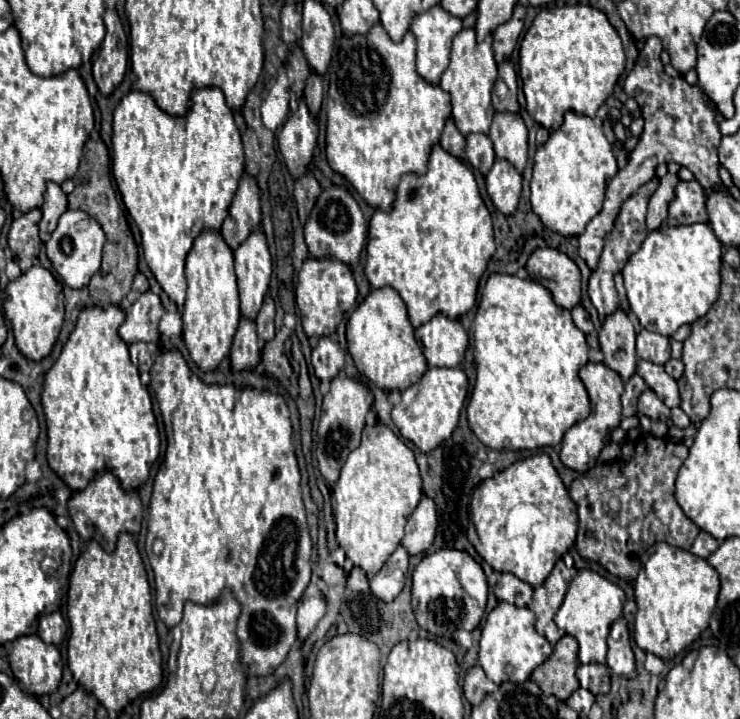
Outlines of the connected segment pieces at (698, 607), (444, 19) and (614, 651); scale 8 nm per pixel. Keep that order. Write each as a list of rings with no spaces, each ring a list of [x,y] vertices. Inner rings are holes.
[[[657,543],[635,581],[635,643],[661,659],[675,657],[689,647],[703,629],[707,629],[717,595],[719,573],[705,559],[685,549]]]
[[[441,5],[413,17],[411,31],[417,37],[417,71],[425,81],[439,83],[449,65],[451,41],[461,29],[461,19],[447,13]]]
[[[623,617],[613,623],[607,637],[607,645],[607,667],[617,677],[635,677],[635,655],[629,643],[629,627]]]

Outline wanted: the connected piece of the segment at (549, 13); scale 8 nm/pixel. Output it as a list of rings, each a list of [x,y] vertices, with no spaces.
[[[588,4],[541,9],[519,49],[519,75],[523,79],[527,113],[549,131],[561,127],[565,111],[595,117],[597,109],[613,93],[623,69],[625,51],[619,33],[603,11]]]

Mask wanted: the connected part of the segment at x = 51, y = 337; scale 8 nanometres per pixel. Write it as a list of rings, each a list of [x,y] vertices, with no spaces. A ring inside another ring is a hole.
[[[33,265],[29,271],[21,273],[21,277],[17,277],[7,285],[3,311],[11,321],[19,351],[29,359],[39,361],[49,355],[63,325],[63,313],[65,313],[63,287],[57,283],[51,271],[47,271],[41,265]]]

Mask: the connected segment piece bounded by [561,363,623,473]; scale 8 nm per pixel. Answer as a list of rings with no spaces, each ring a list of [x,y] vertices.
[[[587,363],[581,371],[579,371],[579,377],[589,393],[589,399],[591,399],[591,415],[579,423],[575,423],[563,437],[563,443],[561,443],[561,461],[565,467],[573,469],[573,471],[579,471],[579,473],[585,473],[589,471],[601,449],[605,447],[605,441],[607,441],[607,435],[619,427],[621,423],[621,393],[623,393],[623,381],[621,377],[605,367],[603,363]]]

